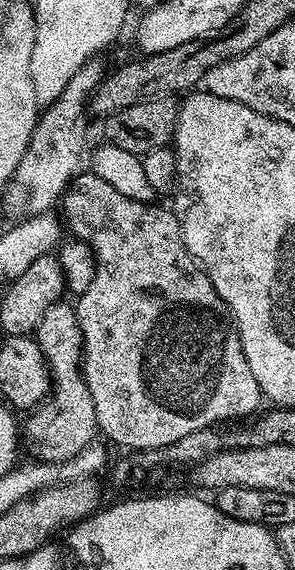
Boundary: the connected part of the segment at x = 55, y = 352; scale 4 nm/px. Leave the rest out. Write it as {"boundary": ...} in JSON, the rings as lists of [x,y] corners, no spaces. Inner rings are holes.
{"boundary":[[[67,300],[50,304],[36,324],[34,337],[52,376],[52,389],[48,397],[27,411],[25,418],[28,419],[22,422],[22,438],[28,441],[28,450],[35,461],[68,461],[98,438],[94,402],[90,400],[90,390],[86,388],[82,373],[84,341],[75,305]]]}

